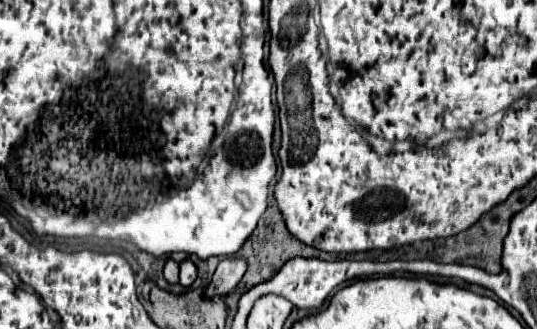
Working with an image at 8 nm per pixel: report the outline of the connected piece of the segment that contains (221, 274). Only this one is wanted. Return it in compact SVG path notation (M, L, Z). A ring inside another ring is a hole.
M229 257L229 259L223 259L211 279L211 283L207 285L207 297L209 299L217 299L217 297L225 297L229 295L237 283L241 281L243 273L247 271L247 265L245 265L245 259L243 257Z

